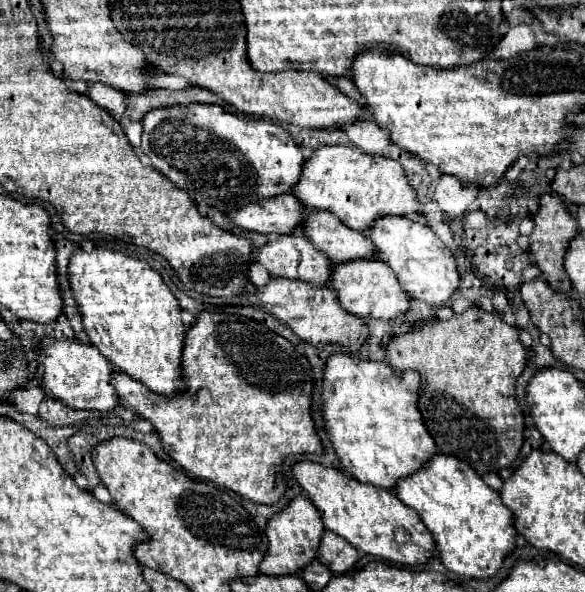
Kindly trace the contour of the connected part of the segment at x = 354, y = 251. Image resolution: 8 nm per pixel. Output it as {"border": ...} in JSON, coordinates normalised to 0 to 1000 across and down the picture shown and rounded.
{"border":[[[526,358],[523,382],[516,395],[550,426],[557,426],[568,443],[598,443],[612,436],[639,436],[639,416],[632,405],[612,392],[598,389],[581,370],[564,358]]]}

